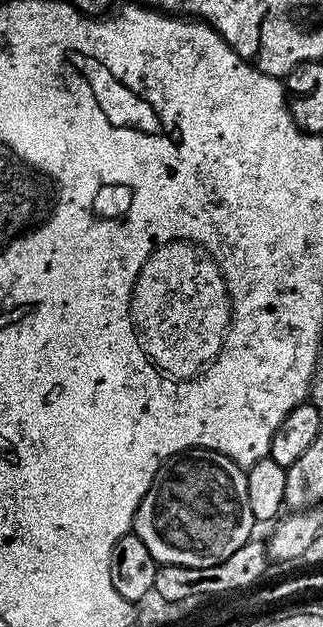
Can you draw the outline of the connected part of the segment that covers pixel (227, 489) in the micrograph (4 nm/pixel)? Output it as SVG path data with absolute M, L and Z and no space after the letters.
M194 447L172 455L159 469L133 518L132 530L159 565L210 567L250 542L253 527L243 468L223 453Z

